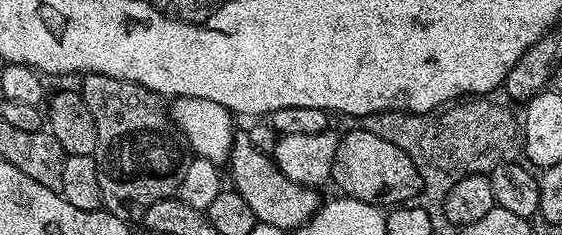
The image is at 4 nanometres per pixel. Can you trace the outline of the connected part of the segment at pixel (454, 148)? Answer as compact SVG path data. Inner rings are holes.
M487 98L459 100L454 104L431 110L427 114L408 113L406 116L400 116L395 112L366 114L361 120L361 126L362 129L373 132L373 136L389 140L396 151L404 150L411 157L414 169L423 177L426 193L439 196L450 186L457 184L457 180L461 180L466 174L487 174L493 168L506 162L516 161L520 157L523 150L520 121L518 119L516 121L505 107L489 101L491 100Z

